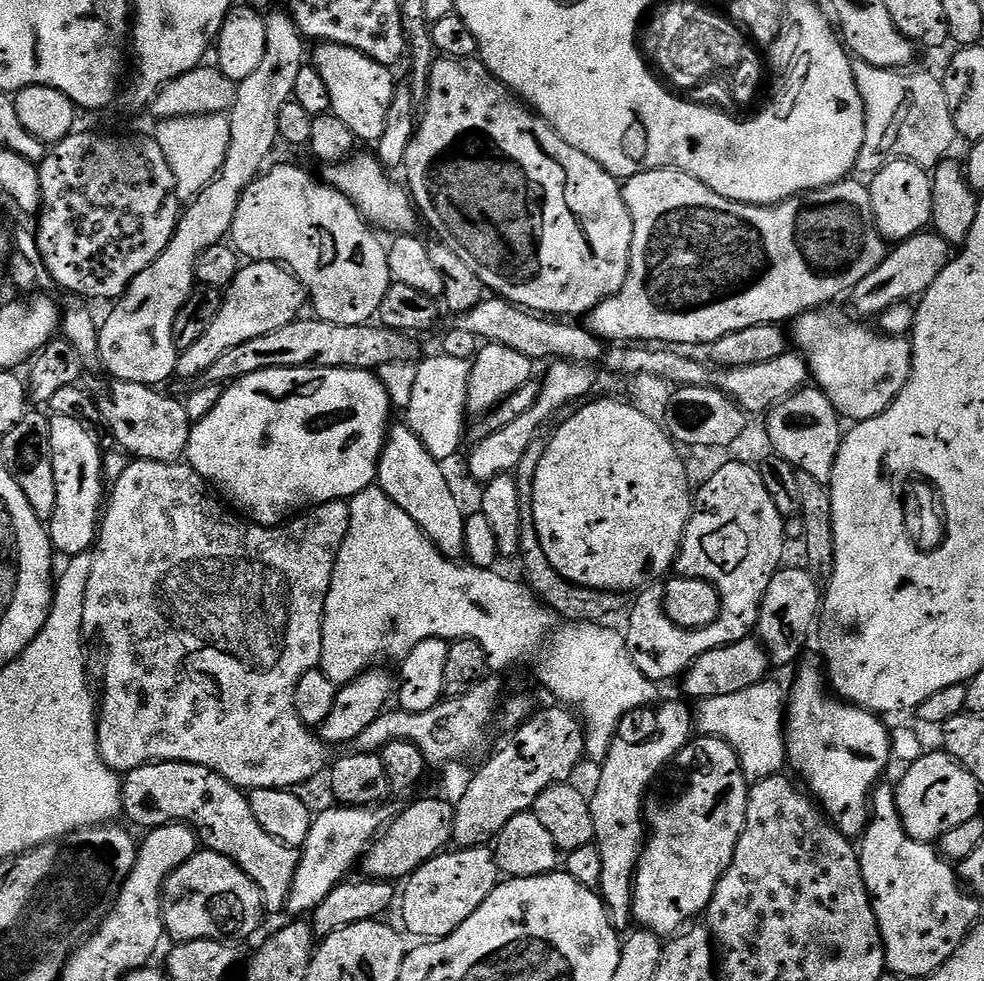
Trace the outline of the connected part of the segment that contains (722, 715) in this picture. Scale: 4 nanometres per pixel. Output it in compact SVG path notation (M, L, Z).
M765 678L761 684L738 690L738 694L722 694L718 698L706 698L694 708L694 728L701 737L713 736L724 740L738 754L738 762L749 782L779 776L788 764L788 738L786 735L786 688L773 678Z

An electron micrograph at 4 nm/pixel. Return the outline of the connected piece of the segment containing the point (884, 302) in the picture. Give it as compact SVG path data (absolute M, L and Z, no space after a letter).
M934 230L919 232L917 236L899 241L893 248L896 249L893 252L891 249L880 265L870 274L866 274L866 278L862 278L862 282L858 282L858 286L852 289L850 299L856 307L857 317L876 318L895 304L915 301L936 281L938 274L942 274L950 259L949 244Z

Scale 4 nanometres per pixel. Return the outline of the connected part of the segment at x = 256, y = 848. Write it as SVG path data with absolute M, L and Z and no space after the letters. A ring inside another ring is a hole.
M165 760L155 764L143 764L123 777L122 812L144 830L160 828L164 824L187 824L196 833L199 843L209 852L217 852L228 856L241 870L256 883L264 899L265 913L284 912L290 898L290 886L294 886L294 874L300 865L301 849L283 844L278 838L266 834L262 826L258 826L258 818L250 810L248 796L236 785L230 783L222 774L197 764L183 764L173 760Z

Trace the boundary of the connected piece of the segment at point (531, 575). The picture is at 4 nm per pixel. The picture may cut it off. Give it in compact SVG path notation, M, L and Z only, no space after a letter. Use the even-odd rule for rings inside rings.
M524 504L524 516L522 519L522 542L520 543L520 562L524 570L523 581L533 593L547 605L556 615L569 623L599 623L604 615L612 611L619 611L628 608L629 597L625 593L596 591L593 588L579 587L572 584L568 579L562 578L560 574L550 565L542 550L542 544L537 536L537 527L534 526L534 516L530 516L528 504Z

